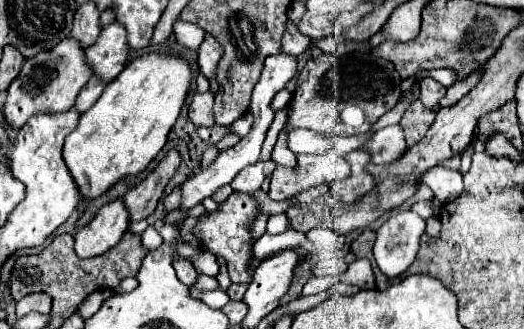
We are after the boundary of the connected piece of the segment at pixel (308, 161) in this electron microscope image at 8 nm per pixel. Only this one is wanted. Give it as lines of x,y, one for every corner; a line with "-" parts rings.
329,151
329,155
297,155
297,167
275,167
269,197
275,201
291,199
309,187
317,187
323,183
331,185
333,181
345,179
347,175
349,175
349,165
347,165
345,157
341,157
335,151

